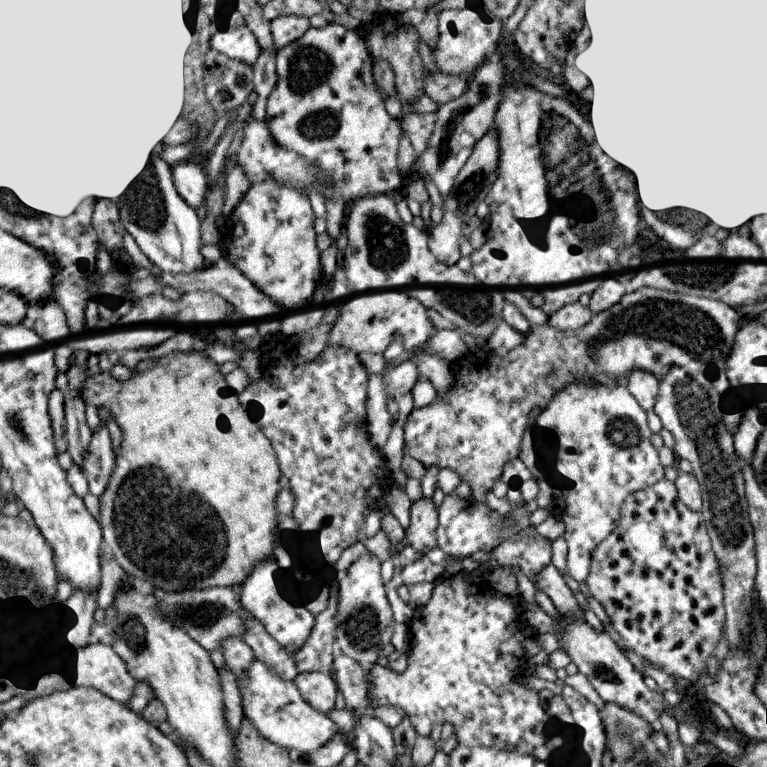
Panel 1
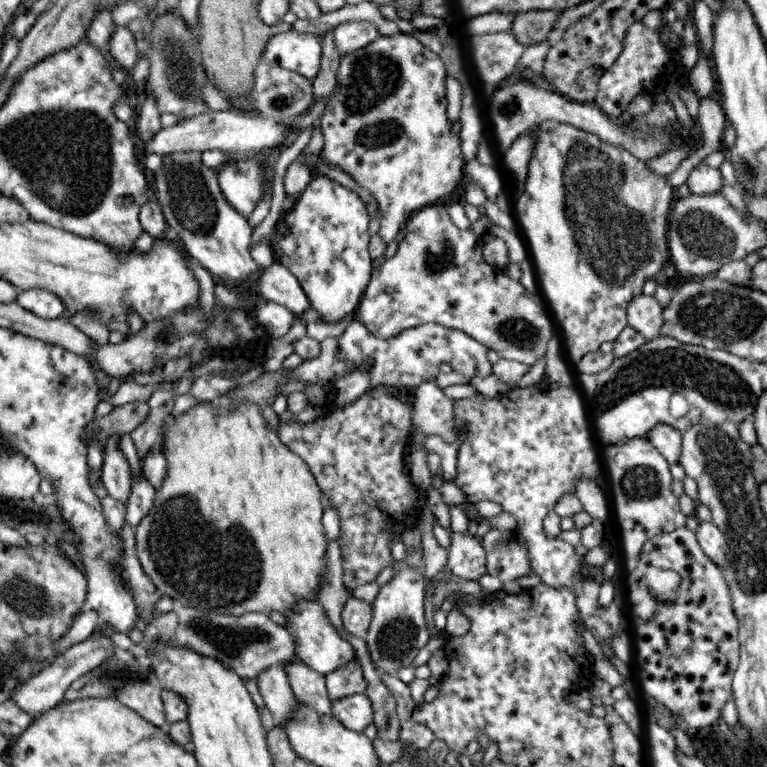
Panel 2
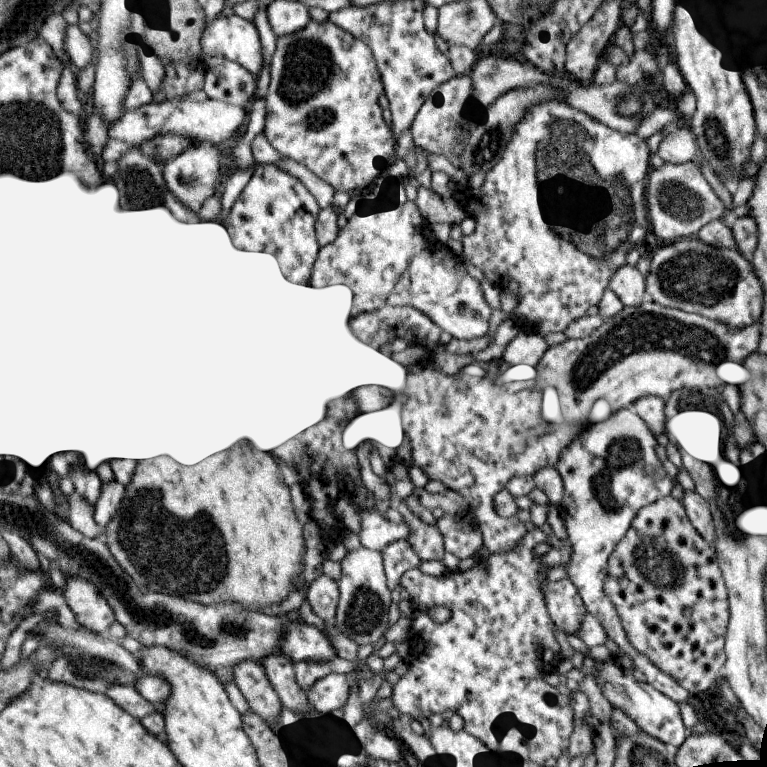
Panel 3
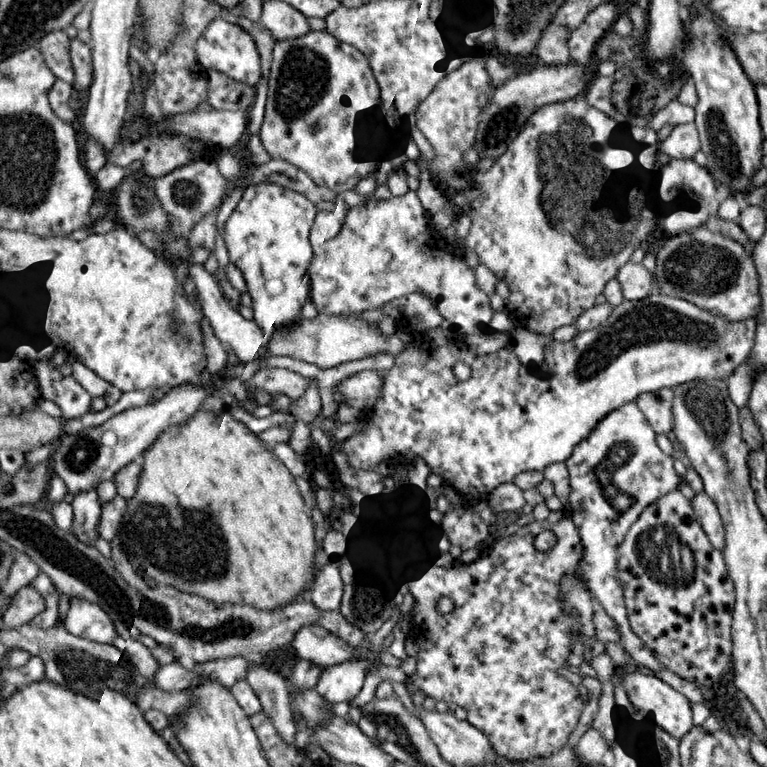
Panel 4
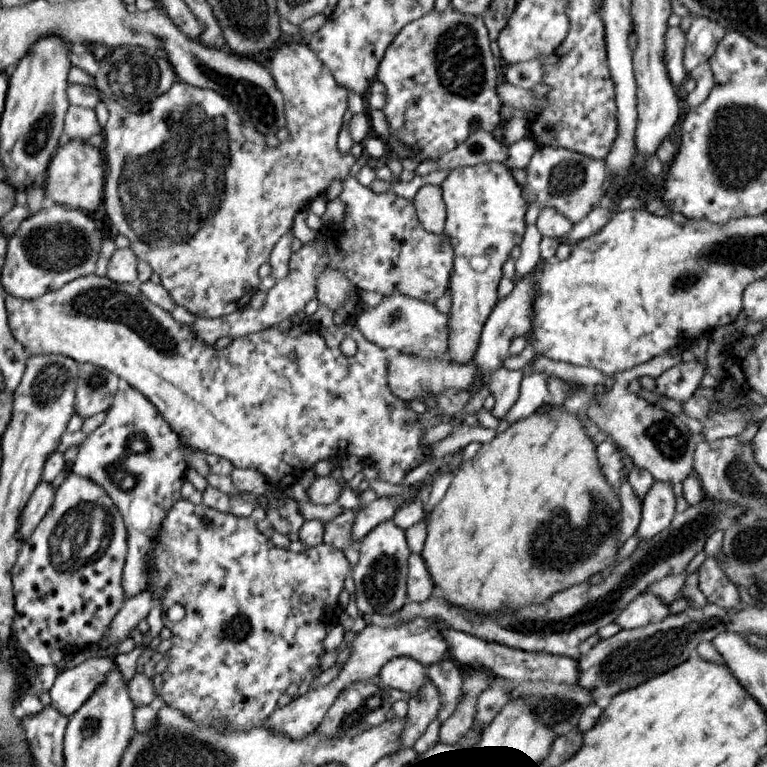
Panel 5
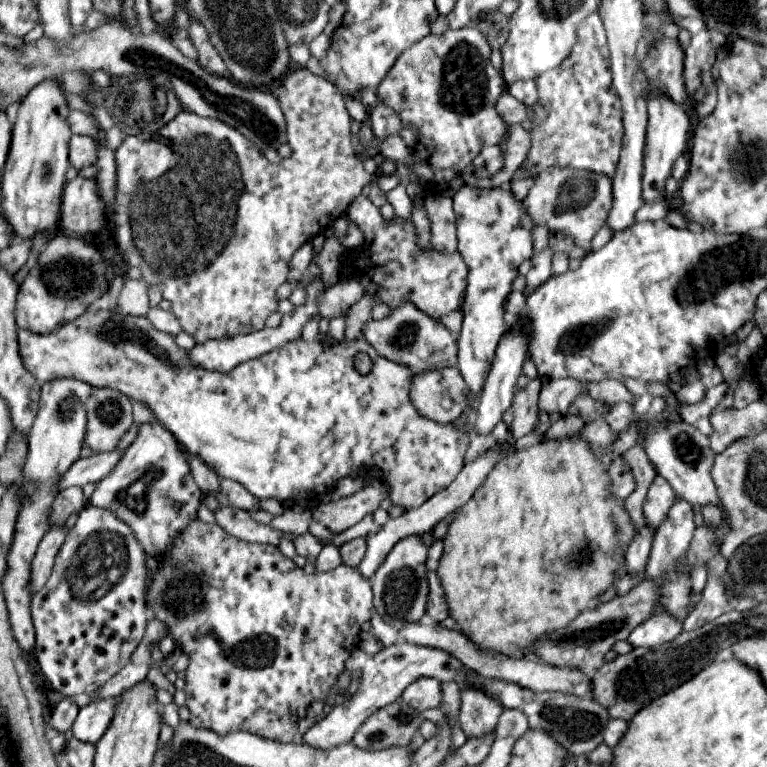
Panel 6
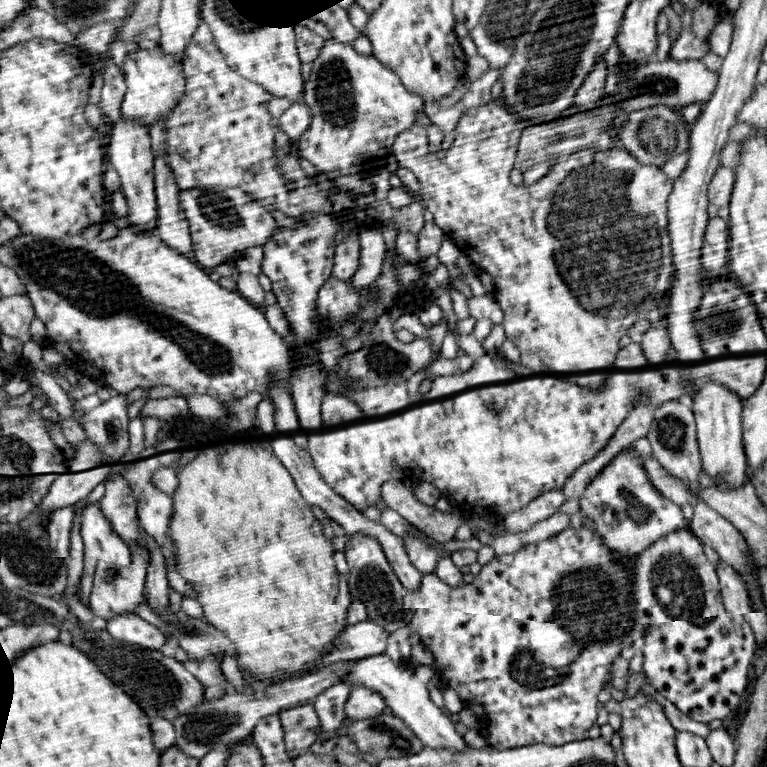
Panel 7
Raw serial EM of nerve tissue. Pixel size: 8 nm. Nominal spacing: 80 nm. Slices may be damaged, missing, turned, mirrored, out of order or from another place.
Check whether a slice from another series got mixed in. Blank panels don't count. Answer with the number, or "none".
none

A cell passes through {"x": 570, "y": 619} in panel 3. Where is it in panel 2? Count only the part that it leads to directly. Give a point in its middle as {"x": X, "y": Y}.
{"x": 523, "y": 449}

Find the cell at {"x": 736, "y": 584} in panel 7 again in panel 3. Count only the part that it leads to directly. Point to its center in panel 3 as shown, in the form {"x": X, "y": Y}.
{"x": 697, "y": 509}

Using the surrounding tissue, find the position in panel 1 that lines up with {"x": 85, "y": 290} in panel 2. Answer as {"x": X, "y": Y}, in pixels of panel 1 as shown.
{"x": 43, "y": 296}

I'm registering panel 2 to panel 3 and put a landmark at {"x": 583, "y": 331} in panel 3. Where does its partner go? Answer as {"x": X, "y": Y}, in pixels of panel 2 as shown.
{"x": 600, "y": 365}

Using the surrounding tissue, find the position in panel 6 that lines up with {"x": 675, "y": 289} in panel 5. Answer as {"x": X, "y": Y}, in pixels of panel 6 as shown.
{"x": 687, "y": 299}

